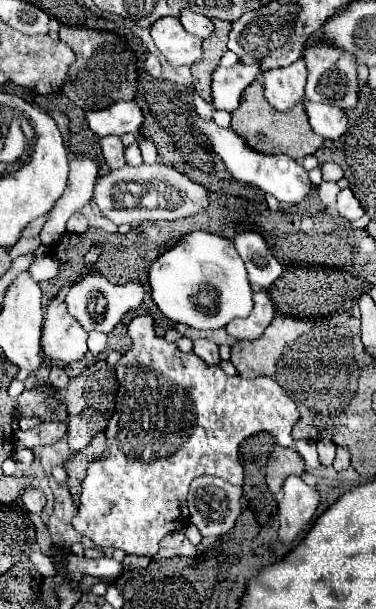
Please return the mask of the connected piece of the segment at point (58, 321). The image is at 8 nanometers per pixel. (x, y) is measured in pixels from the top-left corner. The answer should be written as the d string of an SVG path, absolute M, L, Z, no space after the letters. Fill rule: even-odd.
M50 298L42 324L42 350L56 362L76 362L88 350L86 338L86 330L68 314L64 300Z

